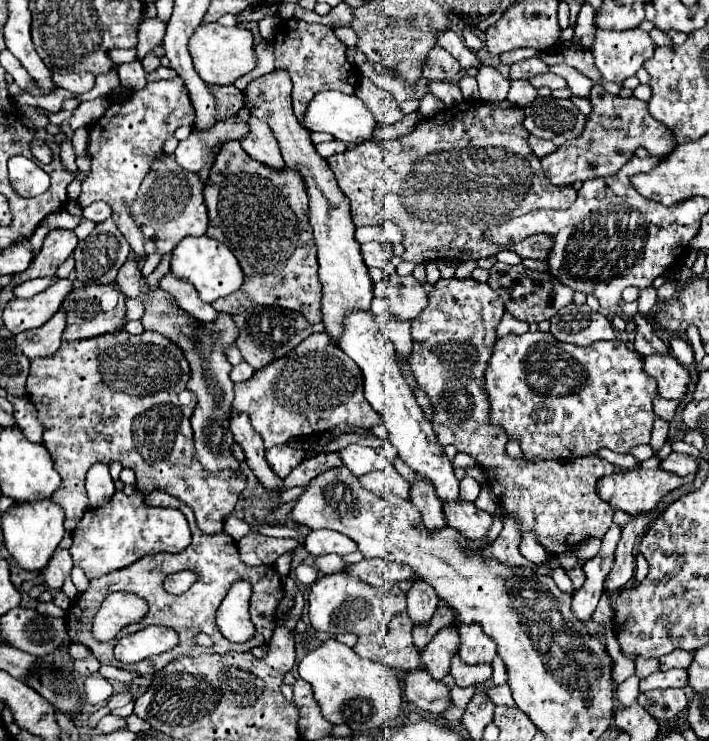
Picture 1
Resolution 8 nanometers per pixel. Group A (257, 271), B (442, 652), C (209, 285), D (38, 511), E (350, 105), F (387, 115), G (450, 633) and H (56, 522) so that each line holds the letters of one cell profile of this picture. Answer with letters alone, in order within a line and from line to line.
A
B G
C
D H
E
F

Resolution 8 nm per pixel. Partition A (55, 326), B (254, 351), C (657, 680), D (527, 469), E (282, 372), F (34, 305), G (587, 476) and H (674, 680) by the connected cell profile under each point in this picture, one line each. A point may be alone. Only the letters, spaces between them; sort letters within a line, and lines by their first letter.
A
B
C H
D G
E
F

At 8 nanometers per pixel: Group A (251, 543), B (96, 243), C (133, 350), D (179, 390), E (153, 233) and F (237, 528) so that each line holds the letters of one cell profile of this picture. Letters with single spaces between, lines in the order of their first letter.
A
B
C D
E
F

